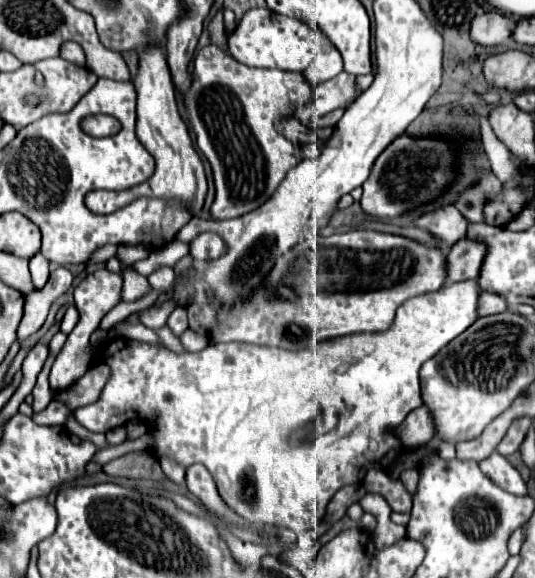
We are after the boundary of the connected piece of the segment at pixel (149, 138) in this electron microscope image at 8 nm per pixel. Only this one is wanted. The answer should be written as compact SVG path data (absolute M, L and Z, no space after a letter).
M147 46L147 50L139 50L139 70L133 78L133 86L137 92L137 138L155 158L157 170L151 180L135 186L129 192L141 192L143 196L155 198L175 198L193 210L193 214L197 214L205 202L207 178L203 162L193 150L187 126L179 116L163 46Z

